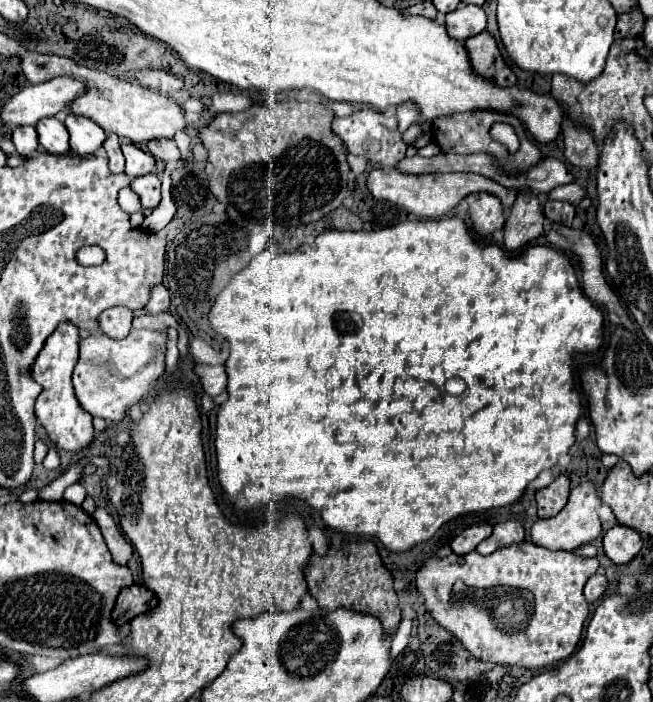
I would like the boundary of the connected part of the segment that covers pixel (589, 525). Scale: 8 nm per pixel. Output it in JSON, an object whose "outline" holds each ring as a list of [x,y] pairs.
{"outline":[[[582,482],[580,486],[572,488],[570,492],[570,500],[568,504],[562,508],[562,512],[554,518],[548,520],[540,520],[532,526],[532,542],[548,548],[548,550],[574,550],[586,542],[592,542],[594,538],[598,538],[598,534],[602,532],[602,522],[598,518],[598,508],[602,506],[602,500],[598,496],[596,484],[594,482]]]}

